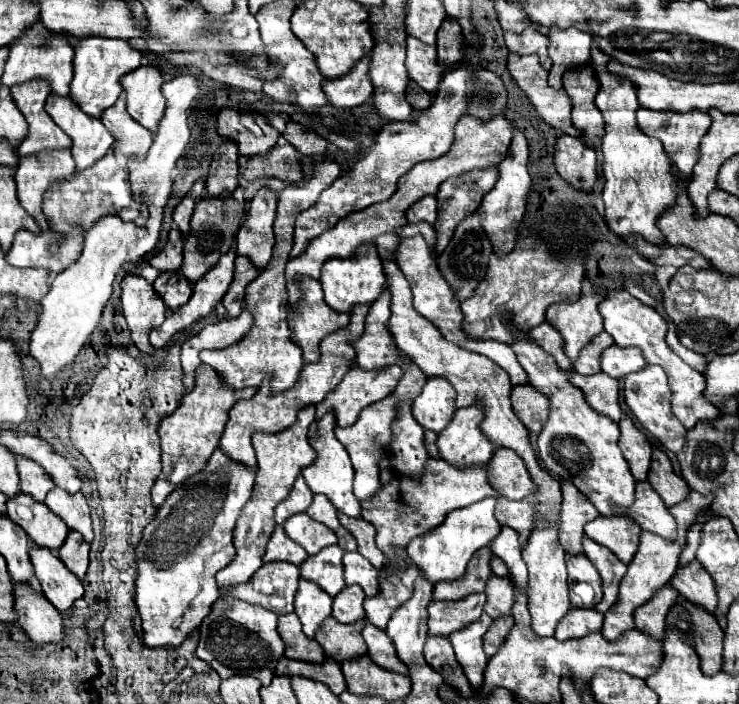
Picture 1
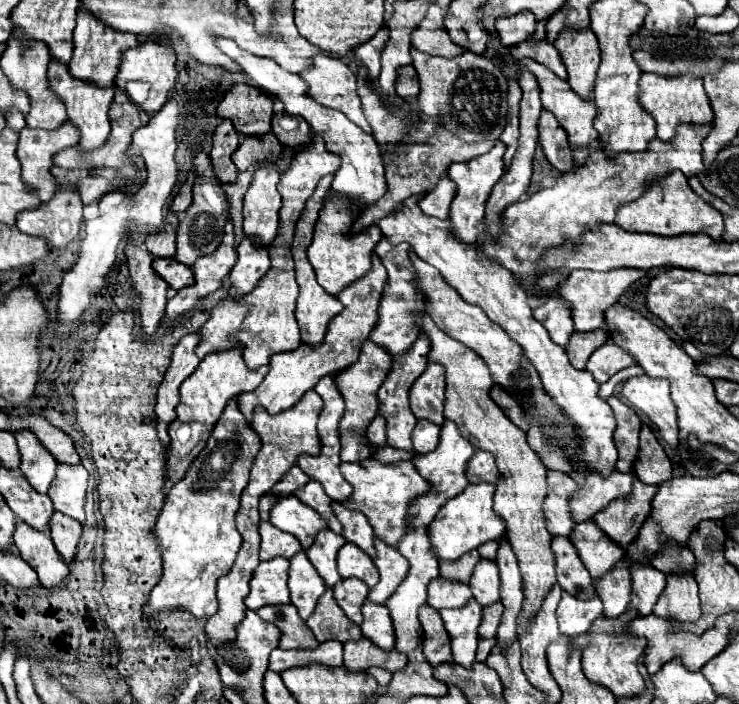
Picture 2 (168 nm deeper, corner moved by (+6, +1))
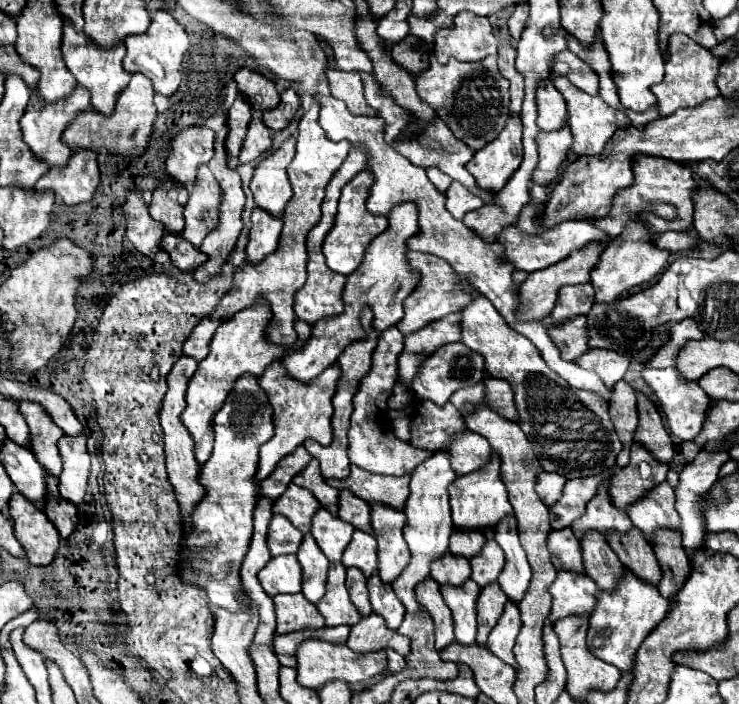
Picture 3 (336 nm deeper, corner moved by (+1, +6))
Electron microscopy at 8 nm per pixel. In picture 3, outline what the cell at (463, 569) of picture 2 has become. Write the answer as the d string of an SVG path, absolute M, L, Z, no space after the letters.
M452 533L450 537L450 553L458 557L472 559L484 547L486 537L482 533Z

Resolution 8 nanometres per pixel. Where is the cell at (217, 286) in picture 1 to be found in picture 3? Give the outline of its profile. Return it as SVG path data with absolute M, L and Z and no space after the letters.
M226 127L222 129L222 133L216 137L216 145L214 145L214 157L212 157L212 161L208 163L208 167L210 167L210 171L214 173L214 177L218 179L218 183L220 183L220 187L222 187L222 203L220 203L220 223L218 223L218 227L202 241L202 245L200 245L200 251L208 257L208 261L204 263L204 267L206 267L206 271L210 273L210 277L214 277L214 275L218 275L220 273L220 267L224 265L224 261L228 259L228 255L232 253L232 249L234 249L234 243L236 243L236 239L238 239L238 235L240 235L240 229L242 229L242 209L244 209L244 191L242 191L242 187L240 187L240 175L228 165L228 155L224 153L224 137L226 137Z

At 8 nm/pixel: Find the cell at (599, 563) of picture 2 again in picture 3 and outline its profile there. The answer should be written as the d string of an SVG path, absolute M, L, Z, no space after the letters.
M600 489L600 493L588 503L584 517L580 517L580 521L576 521L576 525L572 525L572 531L578 539L582 539L584 533L590 529L598 529L600 533L606 533L610 529L628 533L632 529L632 521L628 517L624 517L624 513L616 513L616 509L612 509L612 505L608 505L606 489Z

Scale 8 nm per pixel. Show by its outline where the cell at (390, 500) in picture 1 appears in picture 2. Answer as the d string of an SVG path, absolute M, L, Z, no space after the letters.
M367 458L367 462L341 462L341 474L353 486L353 494L343 504L351 510L363 512L375 534L387 544L397 546L401 536L407 532L409 502L429 492L429 484L415 470L413 462L399 462L389 466L379 464L373 458Z

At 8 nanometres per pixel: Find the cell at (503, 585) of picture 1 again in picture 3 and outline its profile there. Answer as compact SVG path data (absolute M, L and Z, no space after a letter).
M490 539L490 541L486 541L480 555L472 557L470 565L472 565L472 579L480 587L486 587L498 579L498 575L504 567L504 553L502 553L500 545L494 539Z

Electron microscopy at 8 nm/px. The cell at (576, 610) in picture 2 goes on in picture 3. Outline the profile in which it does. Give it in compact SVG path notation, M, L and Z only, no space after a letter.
M558 573L556 581L550 585L552 593L552 613L550 621L558 621L570 615L590 617L596 607L596 593L600 589L590 577L570 577L570 573Z

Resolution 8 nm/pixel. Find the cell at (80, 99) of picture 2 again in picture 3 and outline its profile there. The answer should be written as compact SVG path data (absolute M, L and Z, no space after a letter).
M64 25L62 57L64 57L68 71L76 77L76 83L90 93L92 109L110 117L114 113L114 105L116 105L120 91L130 81L130 75L124 73L124 69L122 69L124 45L116 45L116 49L112 49L112 53L100 53L100 49L92 49L92 45L88 45L88 41L84 41L84 33L76 33L72 29L72 25Z

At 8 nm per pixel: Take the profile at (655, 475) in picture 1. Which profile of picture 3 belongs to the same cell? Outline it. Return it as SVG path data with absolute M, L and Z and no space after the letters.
M638 393L638 415L640 423L634 433L634 441L640 443L656 461L670 463L674 457L670 435L662 425L658 409L642 393Z

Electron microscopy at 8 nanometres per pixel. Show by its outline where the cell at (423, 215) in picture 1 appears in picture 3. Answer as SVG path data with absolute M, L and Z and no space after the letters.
M452 181L452 185L446 189L446 209L452 213L452 217L462 219L468 211L478 209L480 205L484 205L484 201L480 201L478 195L470 193L462 183Z

